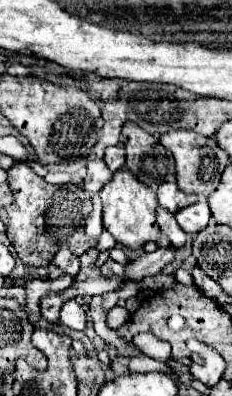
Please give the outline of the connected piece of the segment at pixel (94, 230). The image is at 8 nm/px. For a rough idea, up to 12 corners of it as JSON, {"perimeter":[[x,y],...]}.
{"perimeter":[[101,201],[89,215],[85,229],[91,239],[97,239],[103,231]]}

